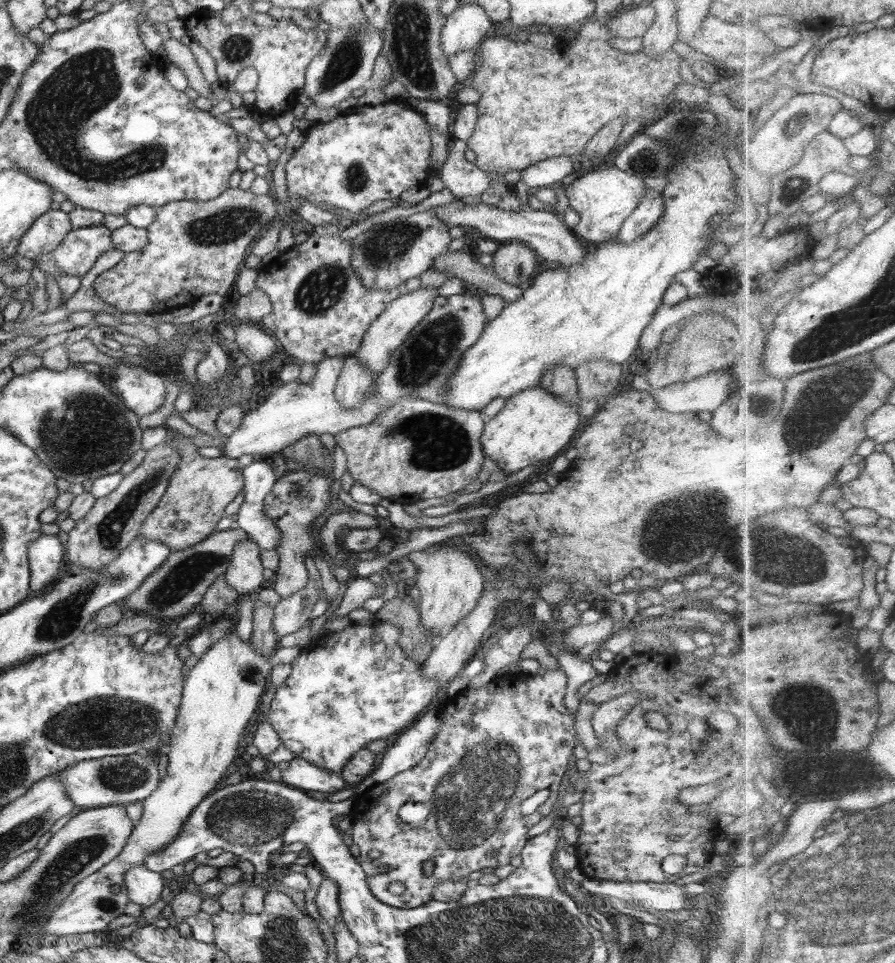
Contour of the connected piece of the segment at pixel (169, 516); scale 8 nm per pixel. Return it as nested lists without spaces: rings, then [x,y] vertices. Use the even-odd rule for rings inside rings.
[[[172,434],[170,445],[178,449],[178,470],[174,470],[164,497],[146,518],[139,531],[147,540],[162,542],[172,551],[182,551],[194,546],[215,532],[219,521],[226,516],[226,507],[243,489],[243,474],[240,460],[220,456],[206,458],[198,452],[198,446],[190,438]],[[183,522],[184,528],[178,530],[176,523]]]

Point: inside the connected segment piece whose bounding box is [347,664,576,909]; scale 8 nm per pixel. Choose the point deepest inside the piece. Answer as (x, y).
(473, 779)

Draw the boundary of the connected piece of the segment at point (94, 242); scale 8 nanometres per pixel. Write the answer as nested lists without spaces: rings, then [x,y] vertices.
[[[104,224],[72,229],[58,247],[32,257],[34,267],[54,278],[59,274],[83,277],[106,250],[114,249],[112,231]]]

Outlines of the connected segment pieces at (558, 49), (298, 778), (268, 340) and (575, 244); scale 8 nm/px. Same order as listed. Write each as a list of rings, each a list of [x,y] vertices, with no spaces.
[[[577,36],[575,39],[568,41],[560,41],[557,45],[550,50],[546,48],[538,48],[530,42],[520,42],[517,40],[505,38],[489,38],[484,39],[479,45],[477,50],[477,66],[472,72],[469,79],[469,85],[482,93],[482,97],[476,103],[477,107],[477,121],[475,129],[467,142],[467,148],[476,153],[476,164],[485,170],[486,172],[498,172],[498,174],[504,174],[512,170],[524,170],[529,166],[540,162],[542,159],[549,159],[552,157],[572,157],[576,158],[582,153],[582,150],[588,145],[588,142],[593,139],[598,130],[602,130],[608,122],[612,122],[616,118],[622,118],[623,122],[632,122],[640,116],[646,116],[650,120],[654,110],[660,106],[670,93],[673,92],[678,84],[682,84],[684,81],[679,74],[679,65],[681,57],[673,50],[654,55],[644,53],[644,51],[638,51],[633,53],[620,52],[616,48],[612,48],[610,40],[588,40]]]
[[[294,757],[287,770],[282,771],[282,782],[302,791],[338,792],[349,784],[336,772],[327,772],[313,766],[304,758]]]
[[[242,323],[234,326],[236,343],[240,348],[241,360],[251,360],[252,363],[268,361],[276,353],[276,340],[259,326]]]
[[[519,180],[514,184],[517,190],[517,198],[522,202],[522,209],[518,211],[506,211],[500,205],[487,205],[476,200],[476,205],[465,205],[455,201],[440,206],[434,206],[436,216],[452,226],[472,226],[480,232],[482,237],[500,241],[524,241],[530,249],[534,249],[538,259],[543,264],[547,261],[558,262],[559,267],[572,265],[582,261],[588,251],[583,248],[576,239],[574,232],[568,228],[563,217],[548,208],[536,210],[528,203],[528,185]]]

